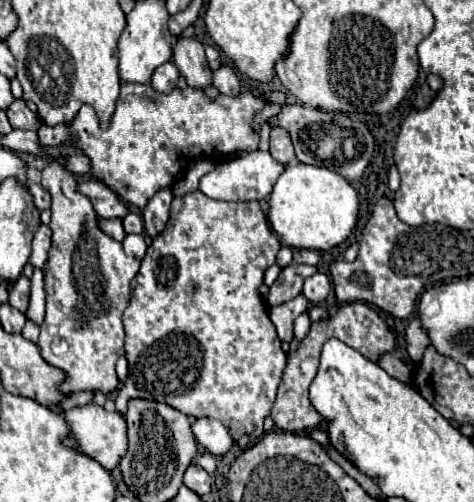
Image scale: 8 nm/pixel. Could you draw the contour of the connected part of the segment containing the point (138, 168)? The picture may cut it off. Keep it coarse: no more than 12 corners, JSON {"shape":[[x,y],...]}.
{"shape":[[122,83],[38,129],[140,211],[184,169],[258,151],[268,97]]}

